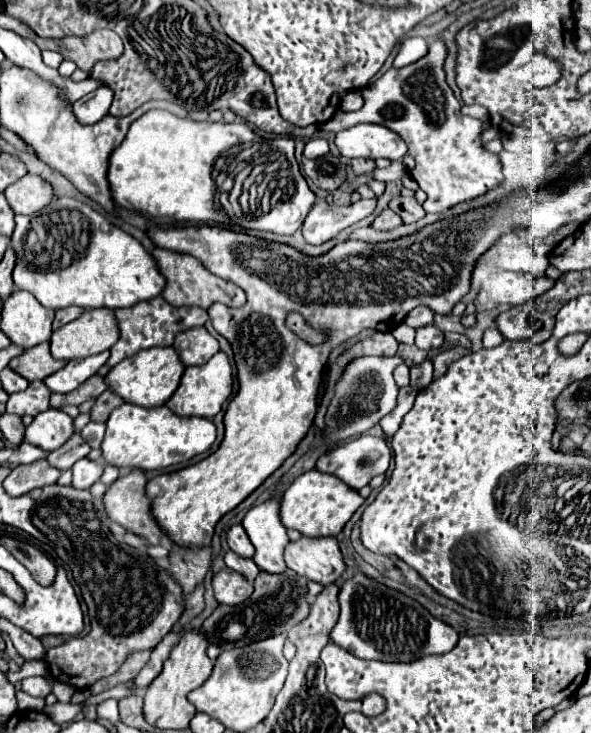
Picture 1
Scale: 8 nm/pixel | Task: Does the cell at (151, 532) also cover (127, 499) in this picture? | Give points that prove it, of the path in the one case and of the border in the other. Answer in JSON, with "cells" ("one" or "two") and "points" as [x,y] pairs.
{"cells":"one","points":[[142,513]]}

